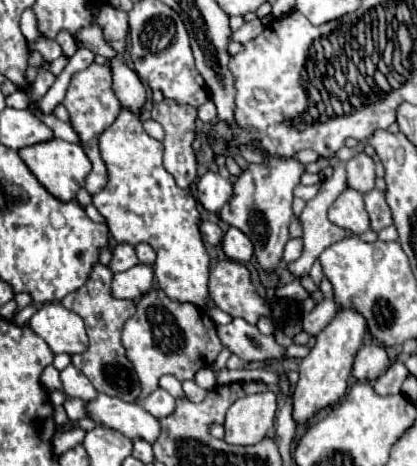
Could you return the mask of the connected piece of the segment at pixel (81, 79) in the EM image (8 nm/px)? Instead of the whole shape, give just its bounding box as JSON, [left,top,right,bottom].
[67,62,121,196]

